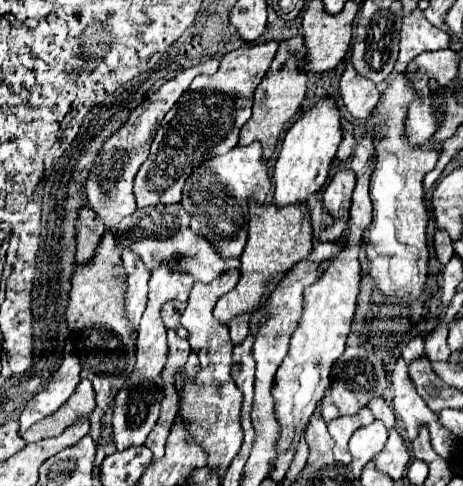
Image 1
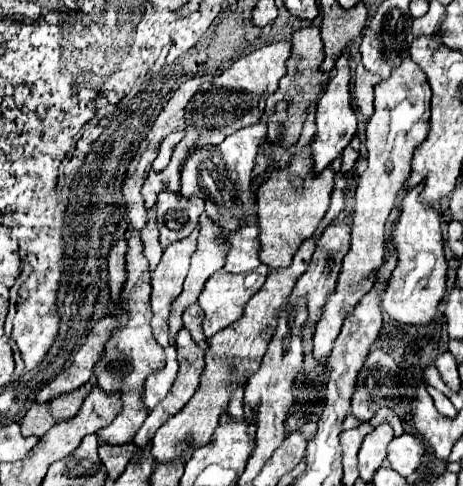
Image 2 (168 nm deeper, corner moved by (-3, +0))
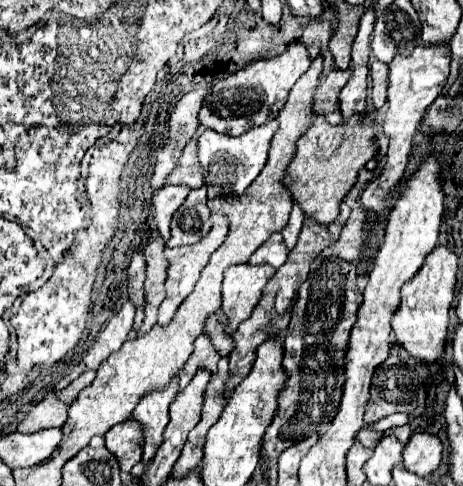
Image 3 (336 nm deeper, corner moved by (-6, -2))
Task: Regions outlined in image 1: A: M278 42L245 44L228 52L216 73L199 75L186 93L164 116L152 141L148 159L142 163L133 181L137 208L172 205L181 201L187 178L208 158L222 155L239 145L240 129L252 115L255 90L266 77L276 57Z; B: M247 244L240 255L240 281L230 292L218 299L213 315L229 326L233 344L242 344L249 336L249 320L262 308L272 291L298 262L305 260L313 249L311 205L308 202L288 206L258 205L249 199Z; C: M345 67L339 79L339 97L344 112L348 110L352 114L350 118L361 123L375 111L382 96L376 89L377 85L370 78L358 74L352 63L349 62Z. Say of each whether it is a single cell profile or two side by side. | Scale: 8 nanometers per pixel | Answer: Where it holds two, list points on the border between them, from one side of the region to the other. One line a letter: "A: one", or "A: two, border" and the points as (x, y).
A: one
B: two, border (250, 315), (242, 313), (226, 323)
C: one

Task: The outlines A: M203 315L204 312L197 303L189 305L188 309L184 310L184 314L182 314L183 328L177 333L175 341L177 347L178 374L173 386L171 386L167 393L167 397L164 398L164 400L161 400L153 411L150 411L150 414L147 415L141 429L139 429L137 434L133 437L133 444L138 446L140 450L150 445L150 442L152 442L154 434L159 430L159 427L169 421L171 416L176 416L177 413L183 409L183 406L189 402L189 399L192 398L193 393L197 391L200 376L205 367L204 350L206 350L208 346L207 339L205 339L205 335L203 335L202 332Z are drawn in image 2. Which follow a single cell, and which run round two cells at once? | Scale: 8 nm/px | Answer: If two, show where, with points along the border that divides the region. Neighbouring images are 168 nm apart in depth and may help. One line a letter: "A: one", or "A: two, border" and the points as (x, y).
A: two, border (183, 328), (190, 333), (192, 339), (203, 350)

